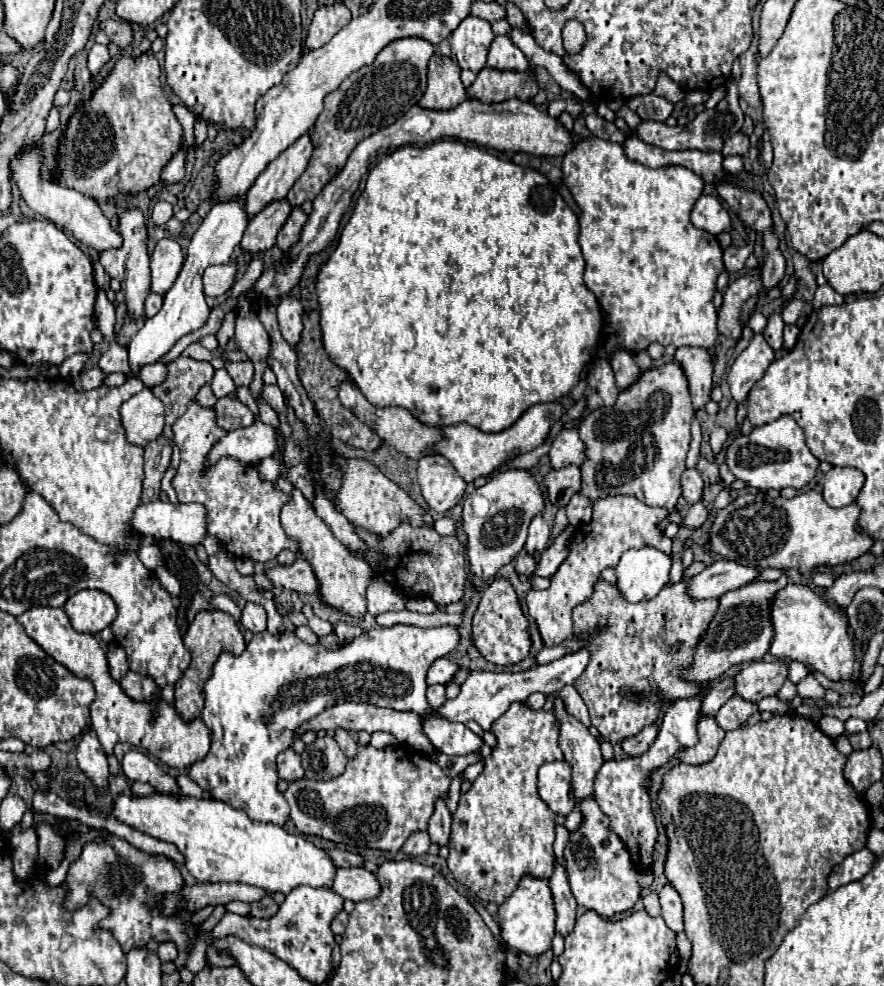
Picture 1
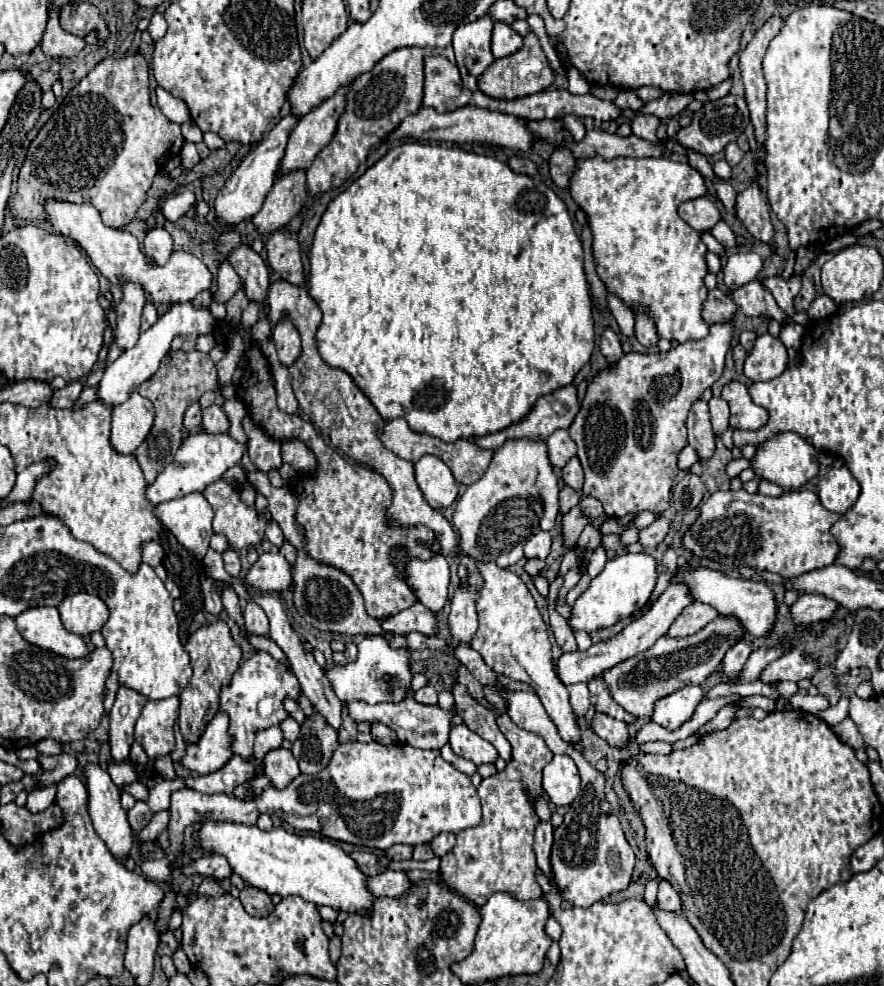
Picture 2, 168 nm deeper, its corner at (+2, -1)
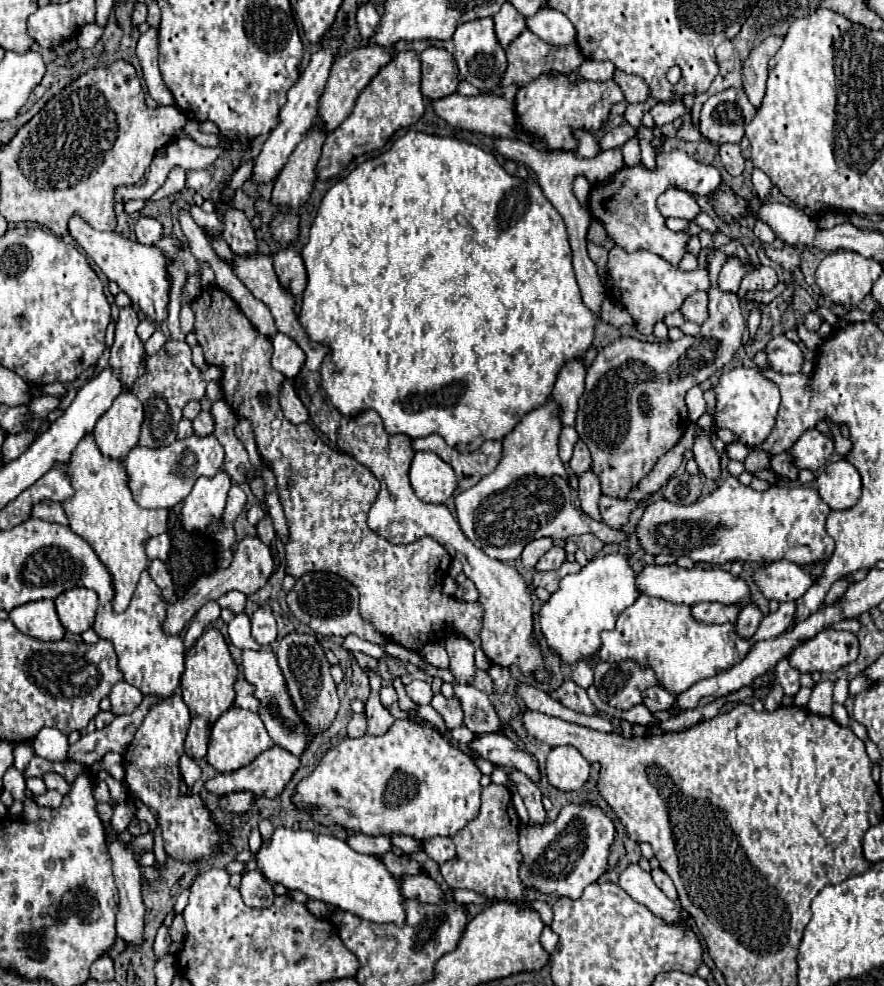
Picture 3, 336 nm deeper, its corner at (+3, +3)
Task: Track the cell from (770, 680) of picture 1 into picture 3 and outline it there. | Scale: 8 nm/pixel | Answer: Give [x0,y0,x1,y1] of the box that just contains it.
[789,630,859,672]

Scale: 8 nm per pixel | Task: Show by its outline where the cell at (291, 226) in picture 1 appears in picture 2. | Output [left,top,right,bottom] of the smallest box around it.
[266,230,304,286]

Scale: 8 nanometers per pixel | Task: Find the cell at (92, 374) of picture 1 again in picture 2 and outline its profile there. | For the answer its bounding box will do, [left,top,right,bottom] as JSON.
[50,380,82,408]

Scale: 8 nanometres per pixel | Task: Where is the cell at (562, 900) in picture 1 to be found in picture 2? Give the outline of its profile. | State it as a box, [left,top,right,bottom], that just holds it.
[534,820,554,880]

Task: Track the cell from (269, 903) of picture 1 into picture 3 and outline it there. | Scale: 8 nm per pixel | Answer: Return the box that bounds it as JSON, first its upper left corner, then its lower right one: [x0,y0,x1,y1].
[239,870,275,908]

